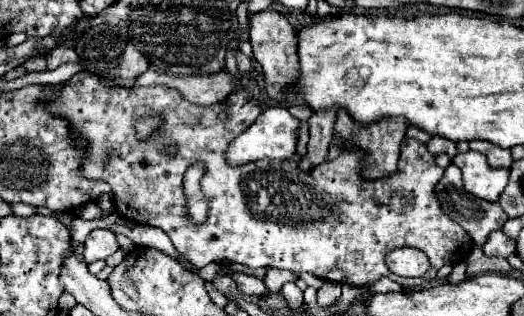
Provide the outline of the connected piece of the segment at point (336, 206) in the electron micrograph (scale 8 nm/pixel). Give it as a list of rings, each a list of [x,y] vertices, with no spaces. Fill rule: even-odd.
[[[82,70],[76,76],[72,76],[60,92],[50,96],[46,108],[52,114],[70,120],[72,128],[78,134],[78,142],[88,144],[82,174],[94,180],[104,180],[112,186],[116,210],[136,224],[164,230],[172,240],[174,248],[198,268],[216,260],[226,260],[244,264],[248,268],[284,268],[298,274],[310,272],[320,280],[350,284],[358,288],[370,286],[376,280],[380,280],[380,276],[386,276],[402,284],[404,288],[414,290],[426,282],[432,282],[436,278],[436,270],[444,264],[462,262],[472,252],[472,238],[458,222],[450,220],[444,214],[440,200],[436,198],[434,188],[438,180],[444,176],[444,170],[434,162],[434,156],[428,152],[426,144],[414,138],[404,138],[396,172],[376,180],[362,178],[364,152],[356,146],[346,146],[336,160],[324,162],[322,166],[316,166],[310,172],[302,172],[296,166],[296,160],[260,160],[246,166],[230,168],[224,160],[228,142],[232,142],[238,134],[248,129],[261,112],[260,103],[246,94],[250,92],[242,88],[238,92],[230,92],[230,96],[226,96],[226,100],[218,104],[196,106],[190,104],[178,90],[168,86],[136,86],[134,90],[122,90],[120,86],[102,84],[98,76]],[[150,114],[164,116],[164,132],[152,136],[146,142],[140,142],[134,134],[132,124],[140,116]],[[168,146],[178,146],[178,154],[162,154],[162,150]],[[194,162],[206,164],[202,192],[210,204],[210,214],[202,226],[188,220],[188,208],[182,186],[182,176],[186,168]],[[402,246],[418,248],[430,258],[430,270],[422,278],[396,276],[384,264],[384,256],[390,250]]]

